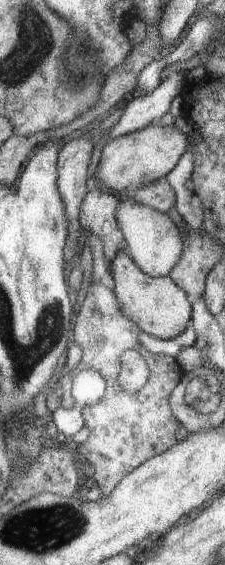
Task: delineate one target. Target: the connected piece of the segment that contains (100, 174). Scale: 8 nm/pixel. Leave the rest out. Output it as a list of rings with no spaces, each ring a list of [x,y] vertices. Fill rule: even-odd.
[[[153,121],[144,129],[121,135],[120,138],[102,145],[95,178],[113,193],[129,194],[145,185],[167,178],[179,164],[189,145],[189,137],[175,123],[163,127],[159,126],[158,121]]]

